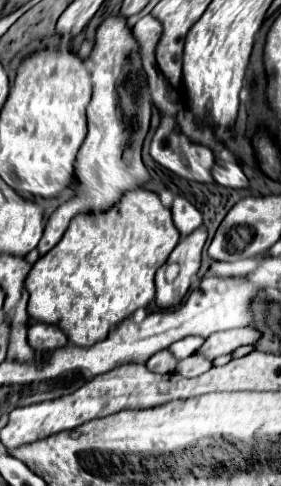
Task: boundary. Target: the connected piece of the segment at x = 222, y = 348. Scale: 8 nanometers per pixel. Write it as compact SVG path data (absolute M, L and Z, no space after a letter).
M236 328L236 330L224 330L218 334L212 334L204 346L198 350L198 354L204 354L206 358L216 358L222 354L230 354L240 346L256 344L260 340L262 332L256 328Z

